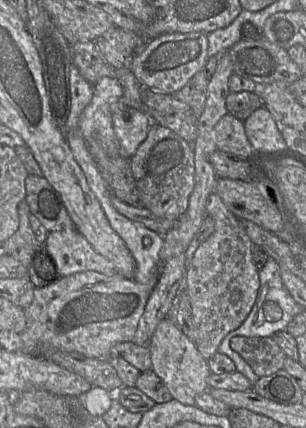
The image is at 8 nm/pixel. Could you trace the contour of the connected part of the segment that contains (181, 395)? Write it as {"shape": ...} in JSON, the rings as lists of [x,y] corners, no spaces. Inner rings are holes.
{"shape":[[[166,317],[156,327],[150,342],[152,370],[161,378],[174,399],[184,405],[194,406],[195,397],[209,388],[207,378],[211,374],[206,360],[191,341]]]}

